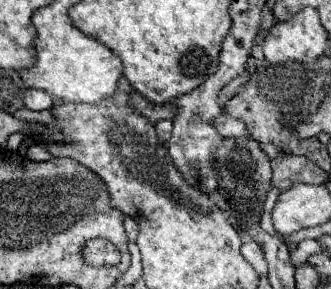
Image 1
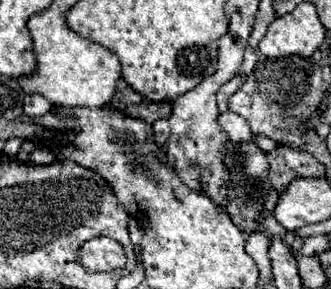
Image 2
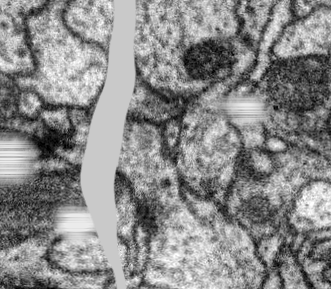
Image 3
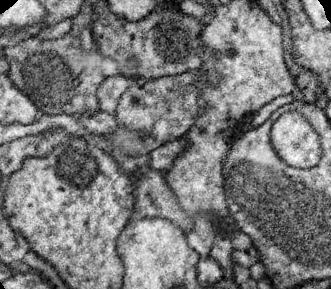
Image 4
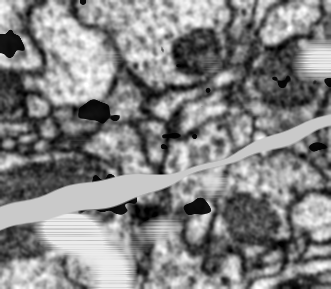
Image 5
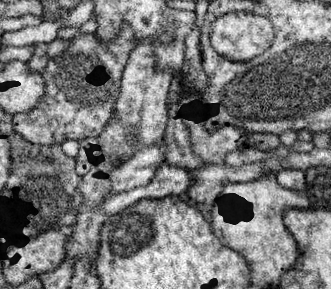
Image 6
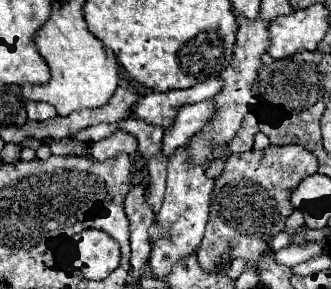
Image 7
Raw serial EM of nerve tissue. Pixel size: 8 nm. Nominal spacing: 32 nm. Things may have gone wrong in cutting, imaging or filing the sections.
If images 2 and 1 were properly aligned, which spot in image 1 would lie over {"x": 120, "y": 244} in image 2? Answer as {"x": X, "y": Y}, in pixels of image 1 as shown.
{"x": 117, "y": 243}

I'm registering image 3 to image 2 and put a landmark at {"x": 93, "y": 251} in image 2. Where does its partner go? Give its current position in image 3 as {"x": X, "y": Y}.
{"x": 77, "y": 249}

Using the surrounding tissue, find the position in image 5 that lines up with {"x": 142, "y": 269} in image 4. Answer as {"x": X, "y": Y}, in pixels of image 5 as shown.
{"x": 73, "y": 42}

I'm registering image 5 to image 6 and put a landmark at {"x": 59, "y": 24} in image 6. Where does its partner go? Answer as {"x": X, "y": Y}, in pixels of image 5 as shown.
{"x": 278, "y": 278}

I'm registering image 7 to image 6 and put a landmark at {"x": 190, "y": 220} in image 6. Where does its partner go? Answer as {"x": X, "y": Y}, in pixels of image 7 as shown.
{"x": 141, "y": 69}

